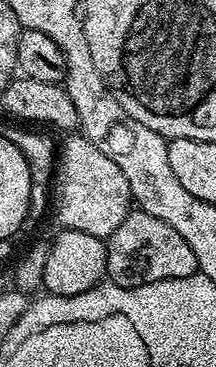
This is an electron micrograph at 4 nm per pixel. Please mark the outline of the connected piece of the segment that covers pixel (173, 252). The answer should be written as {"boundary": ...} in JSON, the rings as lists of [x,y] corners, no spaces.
{"boundary":[[[131,210],[121,222],[121,226],[113,231],[105,240],[107,246],[107,274],[106,279],[122,288],[136,288],[149,282],[161,282],[169,278],[189,278],[199,272],[197,254],[189,250],[189,242],[169,226],[169,222],[161,222],[161,218],[153,218],[153,214],[142,210]]]}

